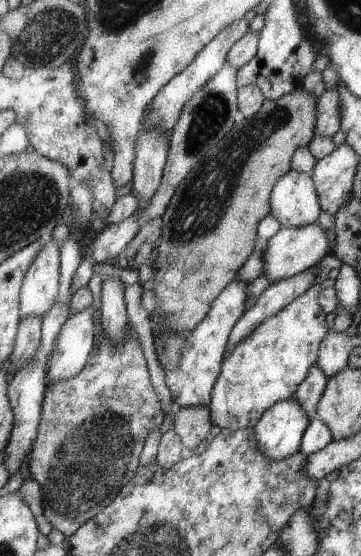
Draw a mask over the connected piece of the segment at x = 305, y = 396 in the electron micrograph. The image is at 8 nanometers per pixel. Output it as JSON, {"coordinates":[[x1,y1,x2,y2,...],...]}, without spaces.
{"coordinates":[[315,364,309,371,309,376,305,378,305,382,297,389,294,399,305,408,305,412,309,414,312,421,318,417,318,404,325,392,328,378,325,372]]}

